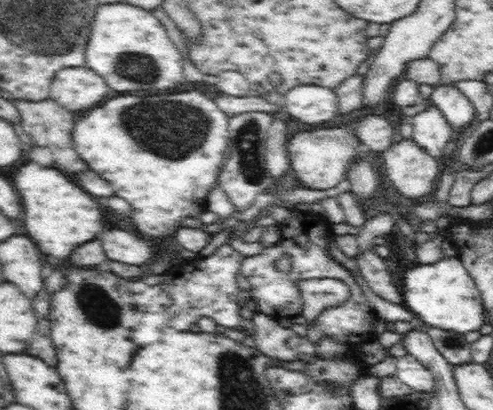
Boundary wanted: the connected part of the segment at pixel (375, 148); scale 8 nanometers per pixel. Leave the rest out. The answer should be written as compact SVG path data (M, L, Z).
M366 116L357 120L355 125L357 139L372 152L385 151L393 142L394 126L382 116Z

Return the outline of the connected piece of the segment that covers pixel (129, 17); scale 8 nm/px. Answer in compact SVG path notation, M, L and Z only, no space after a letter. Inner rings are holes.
M124 1L99 4L91 26L90 36L86 41L85 64L106 81L113 94L140 92L148 88L170 90L182 82L184 75L181 72L184 60L182 60L180 50L174 46L174 42L168 37L166 28L152 12ZM124 56L152 58L152 80L138 80L134 76L130 78L128 74L122 74L120 64Z

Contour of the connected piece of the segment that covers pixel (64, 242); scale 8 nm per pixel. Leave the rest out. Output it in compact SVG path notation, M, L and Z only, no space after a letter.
M24 162L14 170L12 182L22 198L24 228L44 254L52 254L54 258L69 258L77 246L94 240L102 233L106 218L95 197L58 167Z

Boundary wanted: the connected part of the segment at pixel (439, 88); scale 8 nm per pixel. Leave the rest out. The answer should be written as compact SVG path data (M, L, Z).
M434 85L431 100L446 116L446 120L450 121L452 127L477 121L472 102L454 85Z

